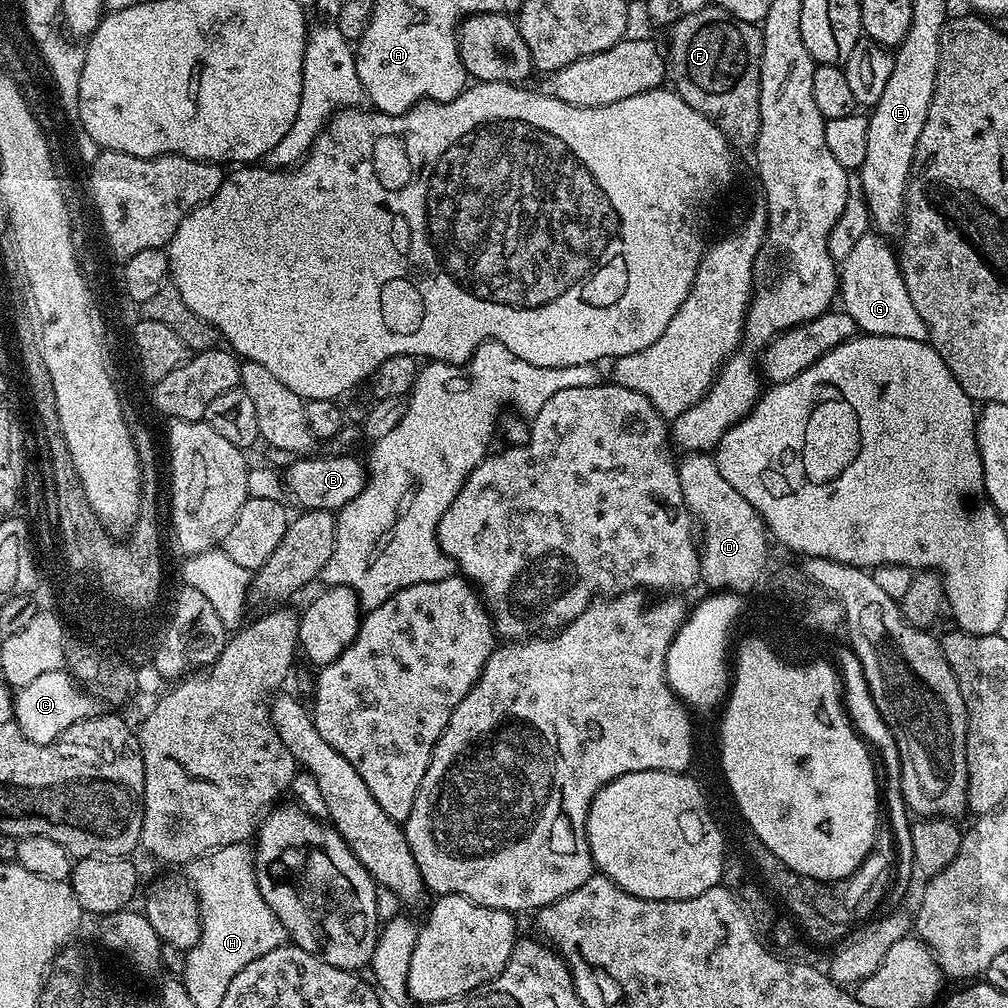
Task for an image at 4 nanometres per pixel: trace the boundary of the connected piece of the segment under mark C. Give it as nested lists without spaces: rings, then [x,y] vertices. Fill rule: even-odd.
[[[64,670],[41,674],[34,678],[34,682],[18,689],[14,699],[16,702],[14,723],[20,727],[24,737],[35,744],[57,743],[75,724],[81,720],[91,720],[98,712],[97,697],[81,687]]]

